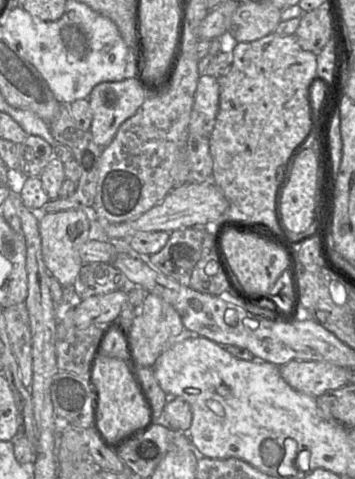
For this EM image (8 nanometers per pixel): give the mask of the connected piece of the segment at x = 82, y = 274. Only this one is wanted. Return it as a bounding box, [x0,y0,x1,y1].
[73,262,126,299]

